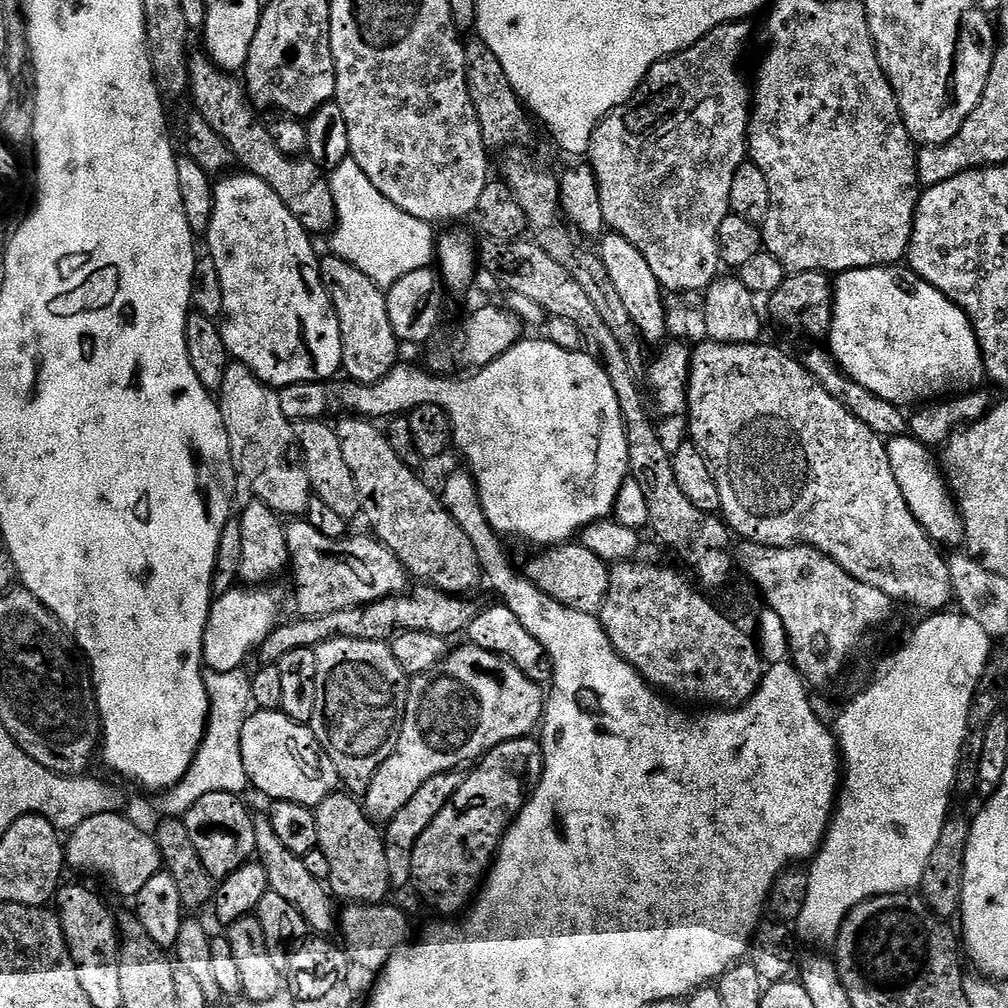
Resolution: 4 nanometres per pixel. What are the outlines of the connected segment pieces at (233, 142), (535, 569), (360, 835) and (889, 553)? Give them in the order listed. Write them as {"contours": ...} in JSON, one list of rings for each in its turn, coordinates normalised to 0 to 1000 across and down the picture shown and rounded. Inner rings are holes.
{"contours":[[[[191,55],[187,61],[188,65],[188,96],[193,110],[197,111],[229,149],[233,162],[248,175],[260,177],[276,196],[280,196],[280,204],[296,216],[296,220],[311,235],[324,235],[333,224],[333,204],[329,191],[329,180],[326,172],[317,167],[310,159],[297,155],[285,155],[276,149],[274,136],[270,134],[267,124],[261,123],[254,114],[246,97],[243,84],[233,74],[217,67],[205,55]]],[[[574,538],[553,540],[545,543],[537,552],[532,552],[524,560],[522,573],[534,585],[538,585],[546,593],[558,597],[565,605],[574,607],[594,608],[603,592],[605,581],[605,563],[589,546],[581,546]]],[[[341,784],[329,786],[312,803],[315,815],[315,842],[323,847],[327,858],[326,871],[323,874],[330,890],[345,897],[379,897],[386,892],[385,885],[390,884],[387,875],[387,859],[383,859],[383,839],[380,824],[365,811],[360,797],[352,789]]],[[[699,336],[697,340],[686,346],[687,362],[683,376],[681,418],[683,417],[683,429],[687,432],[684,433],[686,439],[701,454],[708,470],[708,478],[712,482],[714,508],[720,513],[723,525],[735,537],[743,540],[755,540],[765,544],[786,544],[789,540],[800,540],[803,544],[811,544],[815,550],[831,558],[831,562],[835,562],[839,569],[843,569],[851,577],[859,577],[875,585],[875,589],[885,592],[886,596],[898,595],[909,603],[918,603],[918,608],[921,609],[939,604],[946,595],[940,559],[936,551],[933,553],[934,545],[922,534],[911,514],[907,514],[907,510],[899,502],[899,494],[887,474],[880,439],[875,434],[859,423],[858,419],[849,415],[835,398],[828,397],[821,391],[793,356],[781,353],[776,346],[769,345],[766,341],[758,341],[759,339],[714,341],[710,337]]]]}

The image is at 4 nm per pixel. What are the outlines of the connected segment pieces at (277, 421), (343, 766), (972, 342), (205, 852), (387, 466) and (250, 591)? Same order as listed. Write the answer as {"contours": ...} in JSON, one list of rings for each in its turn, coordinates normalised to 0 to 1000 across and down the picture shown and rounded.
{"contours":[[[[237,359],[227,360],[224,375],[220,375],[220,383],[216,390],[216,400],[220,419],[224,423],[224,431],[228,435],[228,450],[230,461],[236,465],[239,477],[246,479],[249,491],[258,496],[268,506],[272,506],[279,514],[298,514],[303,511],[312,494],[306,471],[302,465],[302,453],[294,432],[290,426],[290,418],[280,411],[278,390],[268,381],[262,381],[250,368]]],[[[333,633],[313,640],[315,696],[308,719],[346,787],[359,788],[371,768],[391,748],[405,691],[406,672],[379,635]]],[[[874,264],[872,266],[848,266],[847,268],[843,268],[842,270],[834,270],[832,273],[828,275],[827,278],[827,301],[825,304],[825,327],[823,330],[823,338],[825,337],[825,343],[823,342],[823,350],[826,356],[829,357],[829,360],[833,362],[834,368],[838,370],[838,372],[842,373],[847,379],[852,381],[852,383],[857,383],[859,387],[863,387],[863,390],[869,391],[871,395],[877,396],[879,399],[883,399],[885,401],[890,401],[892,403],[900,403],[899,401],[909,401],[905,403],[913,403],[918,399],[929,399],[934,395],[943,394],[945,391],[955,391],[958,389],[962,389],[973,384],[972,380],[977,380],[978,370],[976,367],[976,352],[972,350],[972,340],[970,339],[970,335],[966,331],[966,327],[964,326],[964,320],[960,317],[960,313],[951,306],[951,304],[946,301],[942,296],[938,296],[936,292],[932,290],[930,286],[927,284],[923,284],[915,275],[910,274],[908,270],[902,268],[897,264]]],[[[232,786],[204,788],[204,792],[196,792],[196,796],[192,796],[192,800],[188,800],[187,807],[181,811],[185,823],[188,823],[188,835],[192,835],[196,851],[200,851],[200,859],[204,859],[214,875],[232,867],[232,863],[247,856],[254,848],[254,814],[238,794],[241,793]]],[[[352,411],[340,414],[342,417],[332,418],[331,424],[335,431],[335,438],[339,438],[339,450],[343,453],[343,462],[347,462],[347,470],[351,470],[351,479],[355,481],[355,494],[360,515],[365,515],[368,531],[377,539],[383,541],[387,547],[399,558],[402,567],[406,572],[415,574],[422,580],[445,587],[448,591],[463,592],[464,587],[471,585],[478,579],[478,568],[474,550],[462,534],[458,522],[440,504],[439,495],[433,492],[416,476],[414,469],[405,464],[391,450],[391,442],[387,442],[384,432],[377,429],[370,418]]],[[[235,581],[224,589],[214,591],[210,603],[206,606],[204,629],[202,630],[202,657],[209,666],[227,667],[239,662],[246,650],[253,648],[269,627],[279,618],[278,591],[269,587],[266,581]]]]}

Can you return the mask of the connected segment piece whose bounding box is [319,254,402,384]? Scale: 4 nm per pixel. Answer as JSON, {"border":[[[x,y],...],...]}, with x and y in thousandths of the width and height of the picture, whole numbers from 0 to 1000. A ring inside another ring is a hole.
{"border":[[[328,252],[322,254],[322,258],[320,255],[316,259],[317,275],[335,312],[339,331],[340,372],[354,381],[370,381],[383,375],[383,371],[387,371],[387,367],[398,356],[399,341],[393,336],[391,323],[387,323],[382,287],[363,276],[359,268],[347,264],[347,260]]]}

